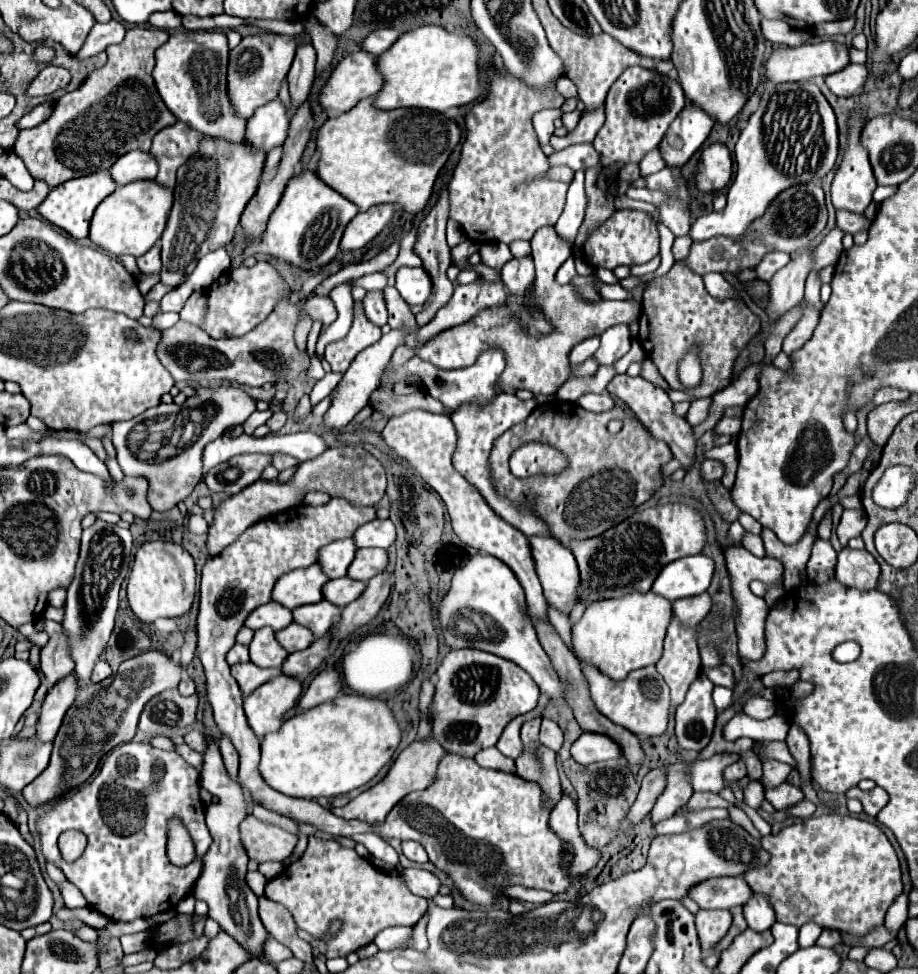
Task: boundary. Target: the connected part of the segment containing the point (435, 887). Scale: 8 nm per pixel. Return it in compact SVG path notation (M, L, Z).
M404 869L402 877L406 879L406 885L412 893L426 897L426 899L434 899L440 891L440 879L424 869Z

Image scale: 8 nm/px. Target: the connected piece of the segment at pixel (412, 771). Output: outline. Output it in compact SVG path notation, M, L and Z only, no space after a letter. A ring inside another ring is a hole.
M430 737L428 741L414 741L414 743L410 743L398 757L396 757L396 761L392 763L392 767L390 767L390 771L386 773L386 777L378 783L378 785L374 785L374 787L370 787L370 789L366 789L366 791L362 791L358 797L354 797L348 805L344 805L342 809L332 809L332 813L334 815L338 815L338 817L344 817L344 819L358 819L358 821L368 821L368 825L378 825L378 823L382 823L384 821L384 817L392 811L392 807L400 801L400 799L404 799L408 793L412 793L412 791L418 791L418 789L426 789L430 783L432 783L432 779L434 779L434 775L436 775L436 769L438 769L438 763L440 763L440 759L444 757L444 749L442 749L442 745L434 739L434 737Z

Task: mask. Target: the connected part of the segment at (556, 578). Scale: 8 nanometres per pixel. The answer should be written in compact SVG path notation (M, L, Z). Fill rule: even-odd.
M550 535L528 537L528 541L532 541L532 557L536 557L536 573L540 573L546 601L568 615L580 583L572 551Z

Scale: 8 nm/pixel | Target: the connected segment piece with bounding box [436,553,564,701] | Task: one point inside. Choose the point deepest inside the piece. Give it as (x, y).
(484, 608)

